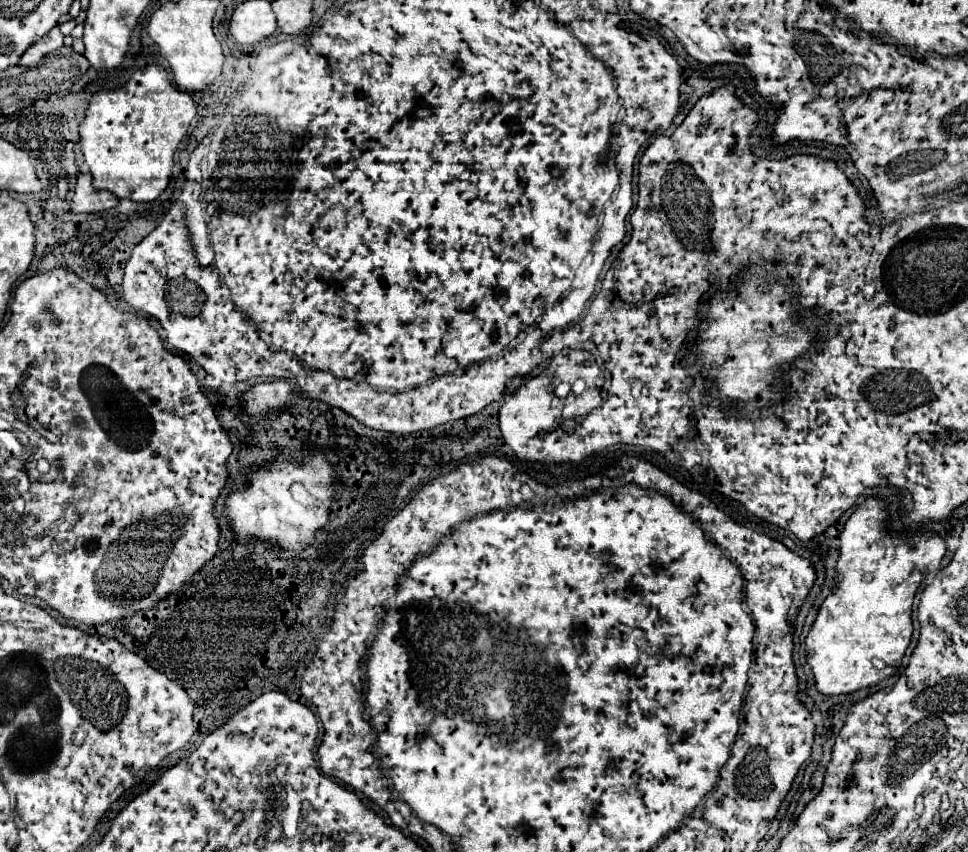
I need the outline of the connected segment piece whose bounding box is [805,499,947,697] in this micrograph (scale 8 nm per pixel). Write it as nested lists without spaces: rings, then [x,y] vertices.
[[[867,499],[859,505],[859,509],[849,517],[839,533],[841,549],[837,559],[837,589],[821,603],[815,623],[805,637],[807,645],[807,663],[811,665],[815,687],[821,695],[835,697],[835,695],[849,695],[859,689],[867,689],[881,679],[891,677],[905,655],[909,645],[913,623],[911,623],[911,603],[921,583],[925,583],[931,575],[937,573],[939,563],[945,555],[945,541],[937,535],[917,533],[915,541],[893,537],[887,533],[887,513],[885,503],[877,499]]]

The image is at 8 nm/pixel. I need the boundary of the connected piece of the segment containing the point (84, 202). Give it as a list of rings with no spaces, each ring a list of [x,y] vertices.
[[[79,173],[75,197],[73,197],[73,203],[71,203],[73,213],[97,213],[97,211],[117,207],[117,203],[119,203],[119,199],[113,193],[93,189],[89,173]]]

